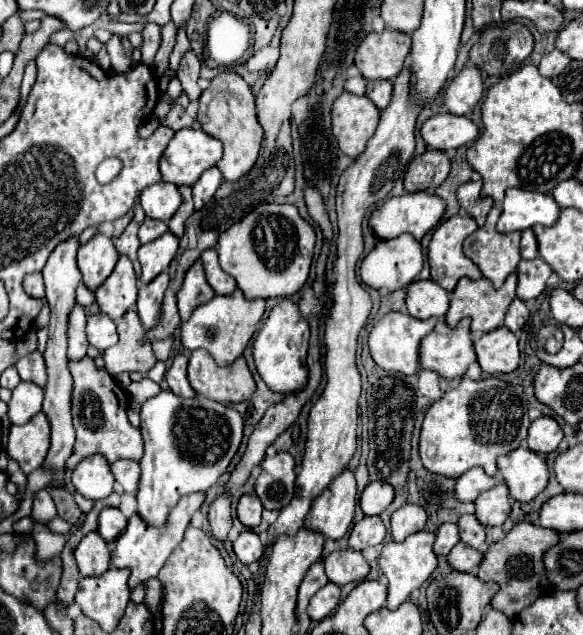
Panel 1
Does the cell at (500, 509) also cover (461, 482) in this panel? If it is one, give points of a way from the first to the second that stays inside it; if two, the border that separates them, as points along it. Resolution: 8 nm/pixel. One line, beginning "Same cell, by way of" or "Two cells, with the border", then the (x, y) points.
Two cells, with the border (474, 502), (482, 493), (484, 493), (484, 491), (492, 489), (492, 487), (495, 487), (498, 484), (498, 480), (496, 477)

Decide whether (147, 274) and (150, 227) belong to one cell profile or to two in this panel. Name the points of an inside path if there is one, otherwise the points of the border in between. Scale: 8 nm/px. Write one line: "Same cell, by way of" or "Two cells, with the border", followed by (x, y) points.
Two cells, with the border (141, 244), (151, 243), (152, 241), (155, 241), (158, 237), (161, 237), (164, 233), (166, 233), (166, 231), (169, 230)

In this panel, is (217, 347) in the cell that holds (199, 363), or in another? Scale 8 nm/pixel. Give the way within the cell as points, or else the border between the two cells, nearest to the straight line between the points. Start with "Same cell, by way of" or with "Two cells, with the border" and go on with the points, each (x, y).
Two cells, with the border (189, 352), (205, 349), (216, 360), (216, 363), (220, 364), (222, 367), (231, 365), (238, 357), (242, 356)

